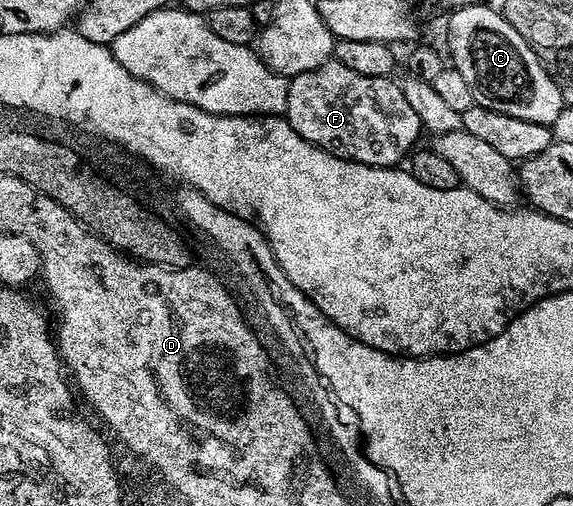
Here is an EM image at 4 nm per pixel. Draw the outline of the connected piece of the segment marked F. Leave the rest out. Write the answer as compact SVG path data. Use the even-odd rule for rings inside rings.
M336 59L327 60L314 70L291 77L288 82L288 111L286 118L299 136L306 138L314 146L326 150L343 160L353 160L366 166L395 168L400 159L407 157L417 147L416 139L422 136L420 119L414 114L406 94L395 79L366 78L366 74L357 74L350 66L342 66Z

